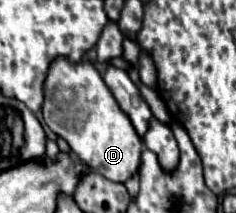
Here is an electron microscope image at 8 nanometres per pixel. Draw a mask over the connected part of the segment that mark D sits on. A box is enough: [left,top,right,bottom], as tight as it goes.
[44,58,144,184]

